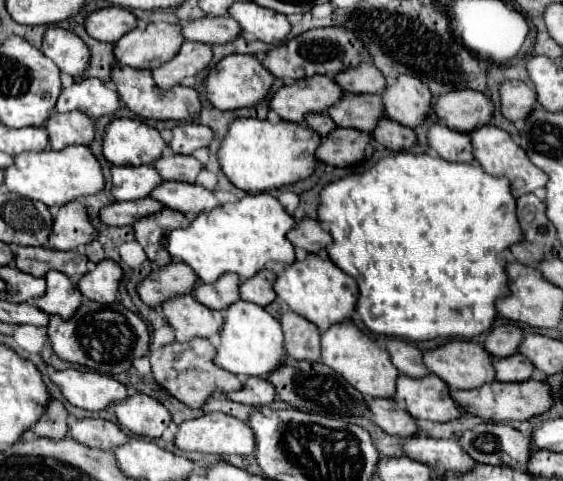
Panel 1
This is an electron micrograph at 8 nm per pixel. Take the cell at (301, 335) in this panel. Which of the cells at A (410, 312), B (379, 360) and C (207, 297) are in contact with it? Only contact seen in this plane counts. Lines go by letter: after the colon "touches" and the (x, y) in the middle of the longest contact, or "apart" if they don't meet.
A: apart
B: touches (320, 346)
C: apart

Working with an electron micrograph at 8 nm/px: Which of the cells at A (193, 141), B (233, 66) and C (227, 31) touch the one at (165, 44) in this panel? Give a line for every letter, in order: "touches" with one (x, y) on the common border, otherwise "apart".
A: apart
B: apart
C: touches (180, 32)

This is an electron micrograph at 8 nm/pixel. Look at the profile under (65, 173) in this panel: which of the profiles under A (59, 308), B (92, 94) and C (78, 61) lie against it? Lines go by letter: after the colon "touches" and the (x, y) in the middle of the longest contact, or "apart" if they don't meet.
A: apart
B: apart
C: apart

